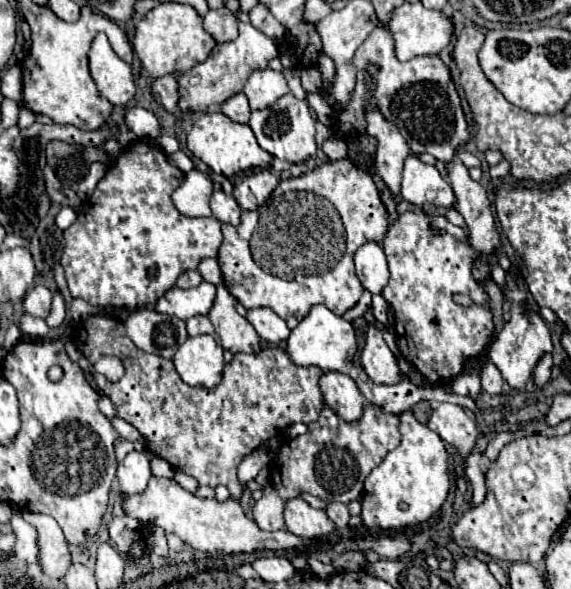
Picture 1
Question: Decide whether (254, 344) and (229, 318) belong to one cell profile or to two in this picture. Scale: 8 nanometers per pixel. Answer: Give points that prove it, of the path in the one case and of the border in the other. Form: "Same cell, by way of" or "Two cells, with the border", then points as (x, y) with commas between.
Same cell, by way of (252, 338), (242, 343)

